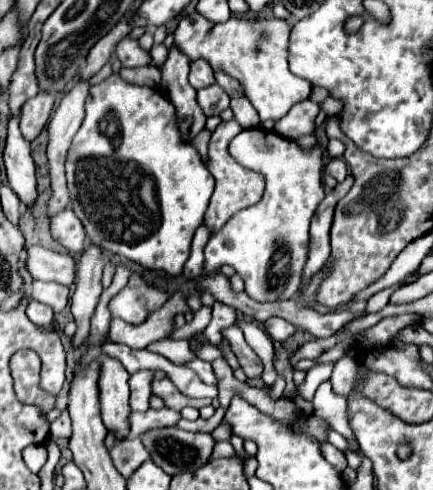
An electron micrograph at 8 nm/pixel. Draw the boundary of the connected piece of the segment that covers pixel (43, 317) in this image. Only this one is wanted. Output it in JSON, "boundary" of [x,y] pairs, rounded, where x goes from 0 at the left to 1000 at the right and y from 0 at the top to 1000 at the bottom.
{"boundary":[[[69,608],[69,620],[65,620],[65,629],[60,629],[60,641],[65,641],[65,649],[69,649],[79,661],[88,661],[88,665],[106,665],[106,661],[120,661],[120,657],[125,657],[125,637],[120,637],[120,629],[106,624],[106,620],[92,620],[92,616],[79,612],[79,608]]]}

